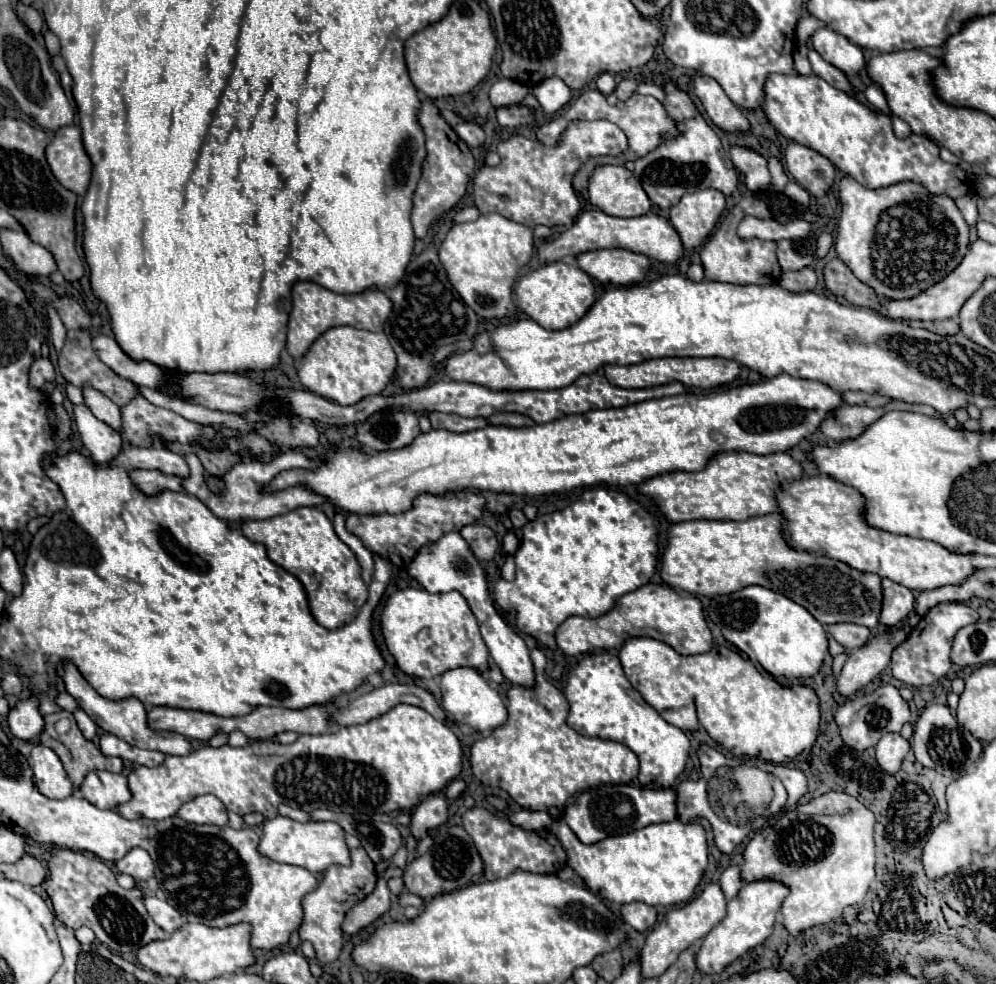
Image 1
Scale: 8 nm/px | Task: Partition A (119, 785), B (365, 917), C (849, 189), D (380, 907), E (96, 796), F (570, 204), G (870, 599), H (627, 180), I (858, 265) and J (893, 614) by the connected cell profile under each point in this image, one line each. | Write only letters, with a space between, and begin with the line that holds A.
A E
B D
C I
F
G
H
J

